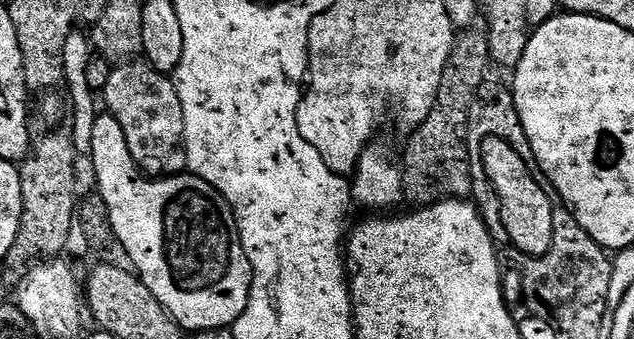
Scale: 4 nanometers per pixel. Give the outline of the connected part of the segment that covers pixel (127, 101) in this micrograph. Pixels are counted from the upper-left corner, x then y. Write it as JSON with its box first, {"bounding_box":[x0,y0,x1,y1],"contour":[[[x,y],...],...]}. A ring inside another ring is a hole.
{"bounding_box":[103,59,186,179],"contour":[[[144,59],[118,64],[111,79],[107,79],[103,105],[112,117],[119,119],[119,127],[127,135],[127,147],[142,174],[164,179],[186,172],[183,103],[179,103],[177,86],[170,74],[155,71]]]}

